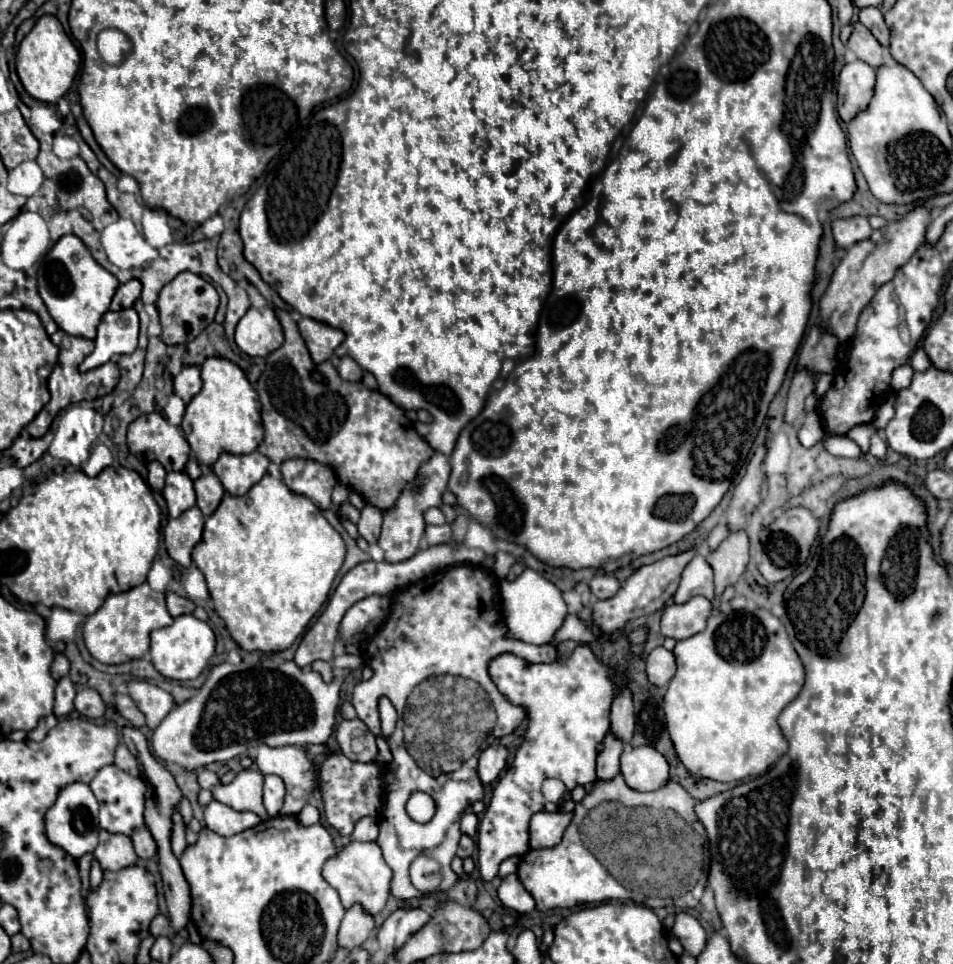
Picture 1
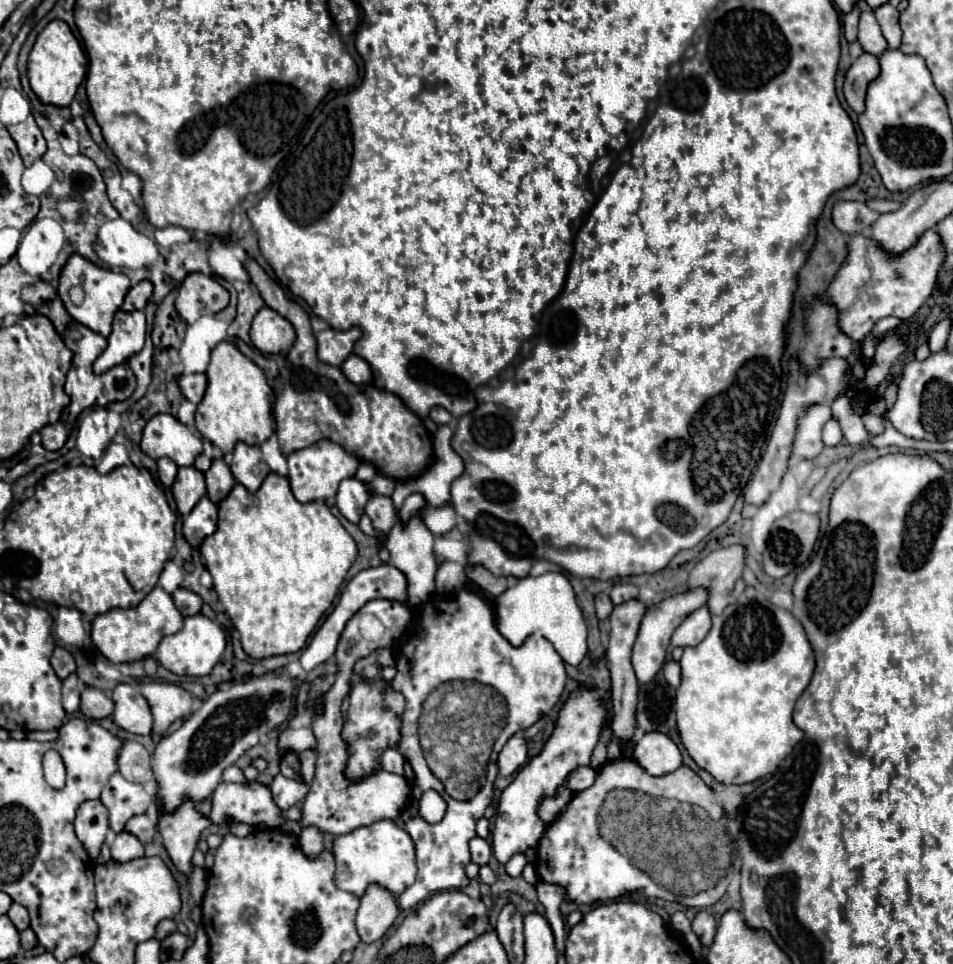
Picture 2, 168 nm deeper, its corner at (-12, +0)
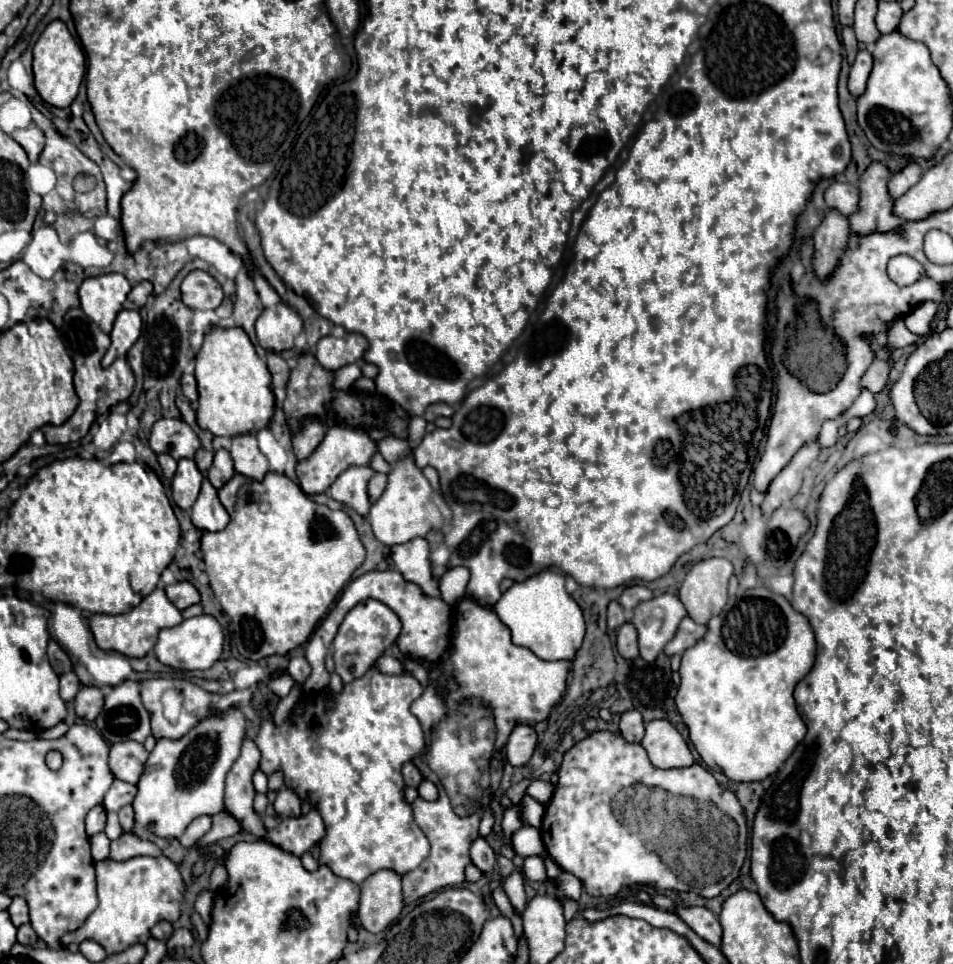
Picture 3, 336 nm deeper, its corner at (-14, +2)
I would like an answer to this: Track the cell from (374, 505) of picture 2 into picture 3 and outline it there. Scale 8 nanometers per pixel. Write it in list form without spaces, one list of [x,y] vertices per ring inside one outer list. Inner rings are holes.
[[[374,474],[370,478],[370,482],[368,482],[368,498],[370,498],[370,502],[378,500],[378,496],[382,496],[384,488],[386,488],[386,474]]]

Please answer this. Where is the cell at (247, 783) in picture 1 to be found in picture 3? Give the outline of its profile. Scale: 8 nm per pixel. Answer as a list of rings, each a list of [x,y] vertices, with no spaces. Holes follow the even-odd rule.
[[[226,810],[218,812],[212,816],[212,828],[210,832],[206,832],[198,842],[196,842],[196,848],[202,848],[202,846],[208,846],[208,844],[214,844],[222,838],[228,838],[228,836],[234,836],[240,832],[240,822],[230,816]]]

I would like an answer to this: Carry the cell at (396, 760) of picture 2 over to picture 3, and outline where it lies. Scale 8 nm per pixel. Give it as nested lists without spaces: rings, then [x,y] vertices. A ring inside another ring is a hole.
[[[412,762],[404,764],[402,776],[404,776],[404,780],[406,780],[406,786],[412,786],[412,788],[418,788],[420,782],[422,782],[422,774],[420,774],[420,770],[418,770]]]

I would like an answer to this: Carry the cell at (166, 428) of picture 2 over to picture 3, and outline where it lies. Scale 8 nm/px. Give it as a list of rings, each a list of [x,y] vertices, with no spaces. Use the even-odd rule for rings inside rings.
[[[162,418],[152,426],[150,432],[150,448],[156,454],[170,454],[174,460],[194,458],[200,448],[200,440],[194,430],[180,418]]]

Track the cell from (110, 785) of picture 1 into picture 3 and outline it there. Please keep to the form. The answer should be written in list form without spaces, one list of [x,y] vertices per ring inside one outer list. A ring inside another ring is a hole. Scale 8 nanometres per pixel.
[[[114,780],[110,790],[104,796],[104,808],[118,812],[118,808],[122,808],[122,804],[132,804],[136,796],[136,786],[134,784],[126,784],[122,780]]]

